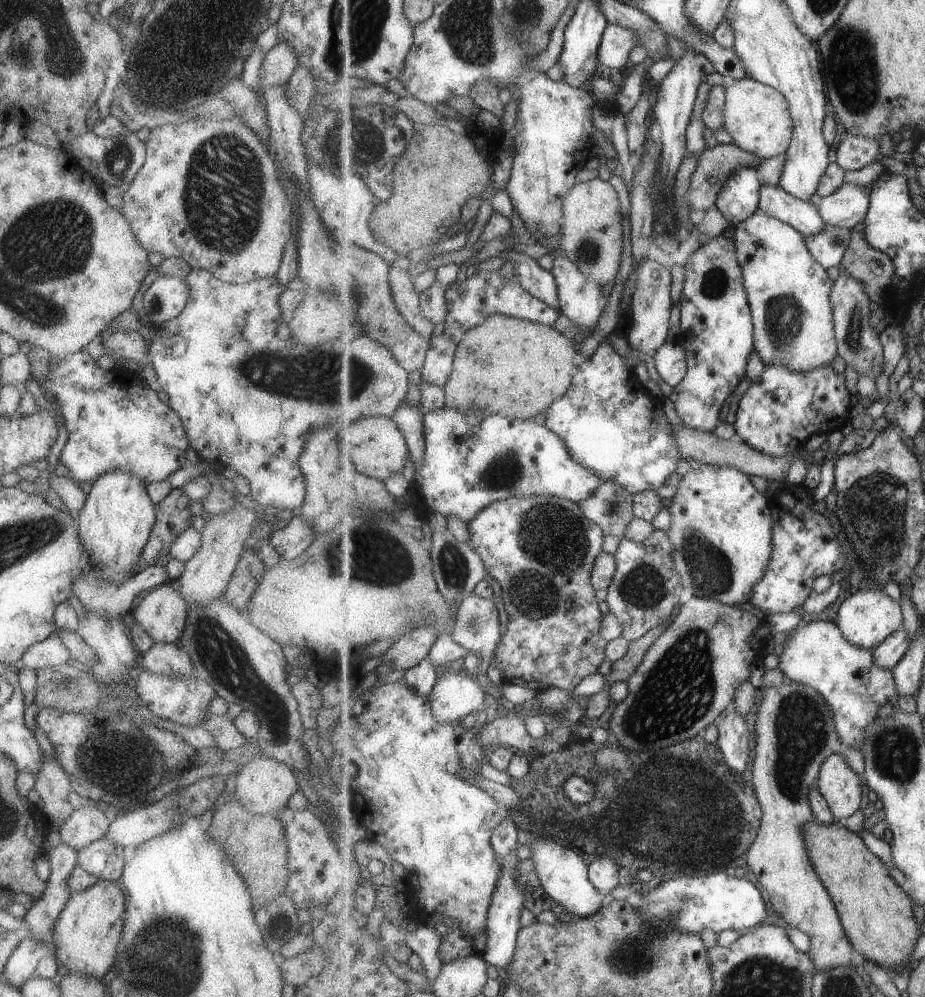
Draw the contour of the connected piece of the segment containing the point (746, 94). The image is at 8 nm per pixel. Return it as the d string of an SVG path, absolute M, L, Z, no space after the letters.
M738 79L733 86L727 88L726 110L724 110L726 129L742 150L762 158L776 158L789 152L794 139L793 112L790 100L784 92L780 92L768 84L754 79Z

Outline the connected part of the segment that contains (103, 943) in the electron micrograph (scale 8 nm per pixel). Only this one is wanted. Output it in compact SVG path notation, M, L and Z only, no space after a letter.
M99 879L96 884L92 884L90 888L82 890L82 892L74 892L68 898L66 906L54 926L54 935L52 947L55 950L55 958L58 965L66 966L70 973L77 973L84 976L102 979L108 975L114 966L114 956L116 956L116 946L120 942L123 930L123 915L126 911L127 896L118 886L116 881Z

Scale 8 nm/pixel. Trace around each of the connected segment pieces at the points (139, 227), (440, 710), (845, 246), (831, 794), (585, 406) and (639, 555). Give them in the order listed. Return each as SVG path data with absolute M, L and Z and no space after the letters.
M238 117L225 119L222 121L212 121L206 118L191 118L188 122L180 122L180 124L162 124L154 128L148 136L145 143L145 162L136 177L134 178L130 188L124 192L124 203L121 212L124 214L136 240L142 244L142 248L148 253L158 253L163 258L175 257L186 260L187 264L194 268L200 268L207 272L212 272L220 281L229 284L246 284L254 280L262 280L262 278L272 278L276 276L280 269L286 244L292 236L293 228L293 212L288 202L288 196L278 180L274 157L266 144L262 140L258 140L258 136L246 128L246 124L242 124Z
M452 669L440 676L431 698L434 712L444 724L463 720L469 714L477 715L477 710L490 699L478 679L464 670L454 672Z
M826 224L826 230L807 238L810 252L827 269L841 268L850 248L852 229Z
M838 752L826 760L822 766L818 787L828 800L835 818L844 821L854 816L864 802L864 776L846 760L843 752Z
M604 341L591 358L580 360L573 387L546 412L547 426L566 440L570 452L581 464L594 470L603 480L614 480L634 496L662 488L672 474L678 473L680 458L683 458L676 432L665 416L662 400L654 396L650 400L650 392L640 380L636 382L634 396L635 379L636 376L632 376L632 368L626 364L624 356L618 354L612 342Z
M656 530L642 543L623 538L616 556L617 576L614 576L614 584L607 590L606 601L611 613L624 622L626 629L623 636L632 643L650 630L658 628L660 624L666 624L668 618L674 614L684 592L682 576L674 564L674 544L670 540L669 532Z

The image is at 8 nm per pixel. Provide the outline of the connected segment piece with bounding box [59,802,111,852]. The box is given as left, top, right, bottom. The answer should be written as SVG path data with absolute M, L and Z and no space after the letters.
M85 802L70 814L65 824L60 826L61 842L78 852L84 846L102 839L110 824L102 811Z

